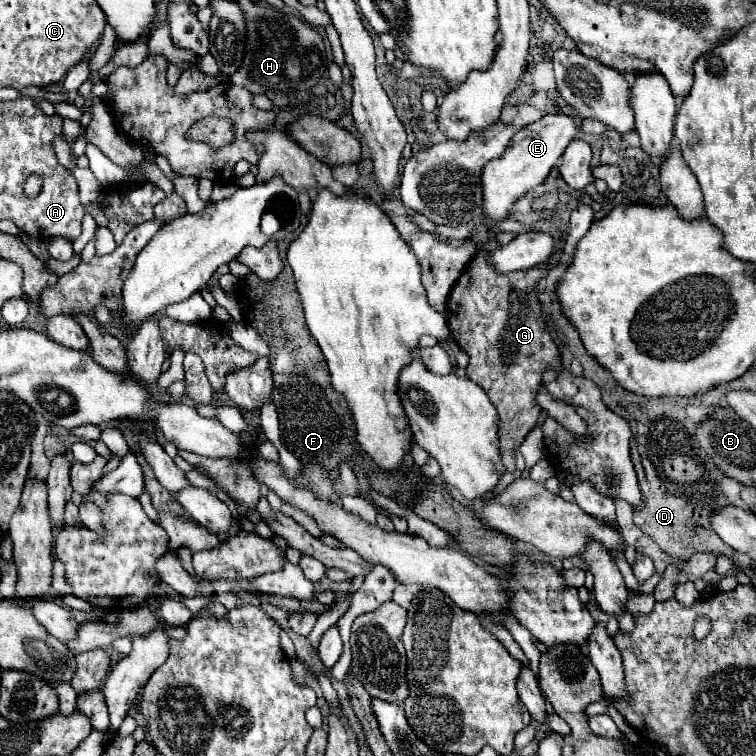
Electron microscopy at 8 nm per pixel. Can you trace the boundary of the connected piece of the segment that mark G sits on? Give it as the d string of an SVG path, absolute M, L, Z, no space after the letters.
M482 248L470 262L470 266L464 270L464 274L458 278L456 286L452 288L450 300L448 300L448 328L454 336L454 340L460 344L460 348L470 356L468 364L468 378L478 384L498 410L498 438L500 438L500 458L508 472L516 470L514 464L514 448L516 444L530 432L530 428L536 424L540 408L534 402L534 392L542 386L542 370L560 368L560 352L548 332L546 320L542 318L542 306L538 302L538 296L534 292L534 284L538 280L538 268L522 270L522 272L510 272L502 274L494 270L494 266L488 260L488 250Z

